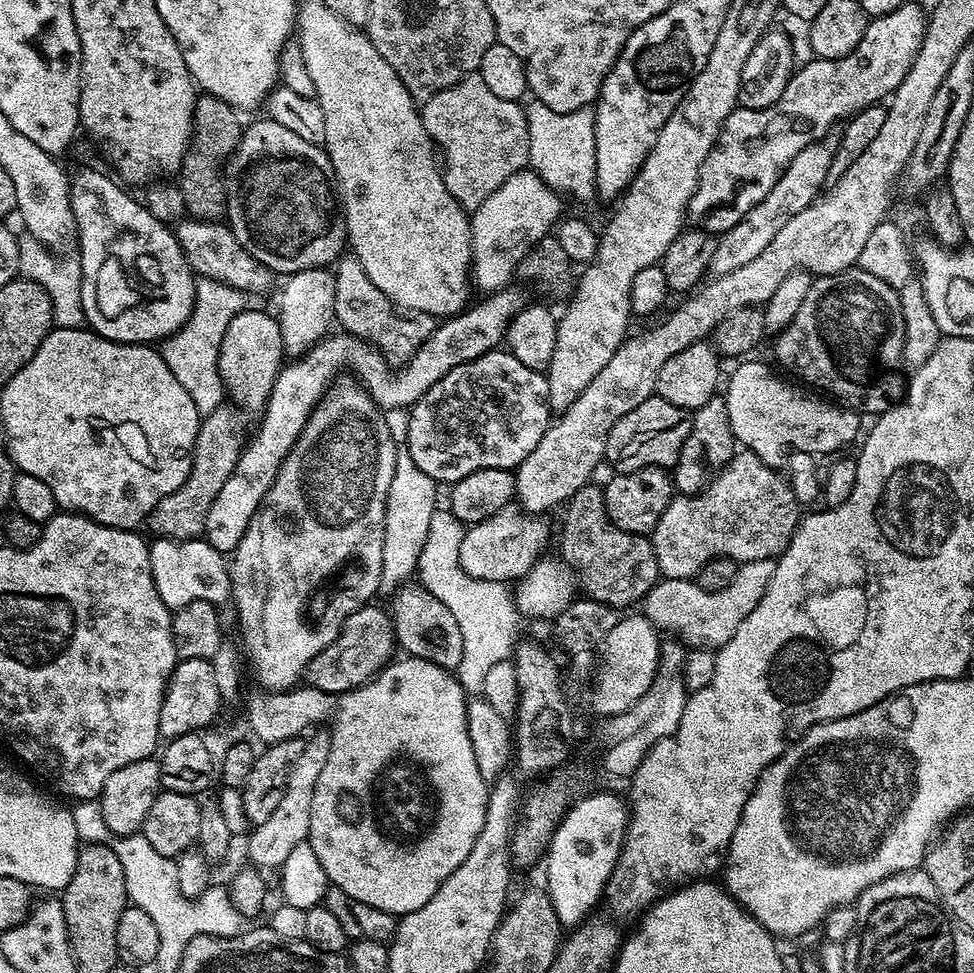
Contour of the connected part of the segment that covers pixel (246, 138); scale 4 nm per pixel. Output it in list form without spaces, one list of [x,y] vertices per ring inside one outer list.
[[[261,118],[243,129],[241,141],[223,169],[223,178],[227,189],[228,227],[241,246],[274,274],[328,268],[341,259],[348,244],[348,231],[338,188],[334,183],[336,175],[321,145],[306,142],[306,138],[298,138],[294,130],[286,130],[286,126],[278,126],[278,122]]]

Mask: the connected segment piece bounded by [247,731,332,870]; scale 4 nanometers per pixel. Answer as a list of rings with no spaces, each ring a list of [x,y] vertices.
[[[327,731],[316,732],[304,740],[304,749],[298,758],[297,765],[286,782],[286,794],[282,798],[278,810],[266,818],[266,822],[255,825],[251,829],[248,840],[248,856],[257,869],[279,869],[289,857],[294,846],[307,841],[310,830],[310,806],[314,802],[314,786],[318,786],[318,778],[326,766],[326,758],[330,758],[331,735]]]

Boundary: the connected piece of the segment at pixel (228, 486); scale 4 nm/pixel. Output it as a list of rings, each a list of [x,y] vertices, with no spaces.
[[[516,287],[500,288],[485,295],[481,304],[473,303],[458,315],[441,319],[430,338],[426,338],[418,351],[399,366],[390,367],[384,353],[369,340],[352,336],[343,330],[325,336],[309,352],[285,363],[270,390],[270,398],[264,403],[256,433],[253,436],[251,433],[250,443],[241,452],[234,474],[226,478],[222,490],[218,490],[218,498],[214,498],[210,506],[203,539],[223,554],[236,551],[238,542],[242,542],[242,534],[260,509],[260,503],[270,490],[282,462],[298,442],[310,414],[318,401],[324,399],[324,393],[332,385],[332,381],[341,375],[340,368],[348,367],[352,371],[349,373],[364,385],[379,408],[411,409],[413,404],[424,397],[426,390],[430,390],[434,382],[450,374],[454,366],[482,358],[482,354],[499,349],[505,343],[510,322],[530,300],[522,289]]]

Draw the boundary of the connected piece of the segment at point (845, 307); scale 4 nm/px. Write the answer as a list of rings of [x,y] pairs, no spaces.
[[[859,266],[848,268],[845,272],[835,272],[829,276],[816,276],[806,294],[806,298],[802,298],[802,306],[798,306],[798,314],[794,314],[794,318],[775,337],[775,340],[776,360],[785,368],[785,370],[783,369],[785,373],[793,372],[794,375],[801,376],[805,380],[805,382],[803,381],[805,385],[813,384],[813,386],[808,385],[813,389],[823,390],[825,393],[833,392],[833,394],[828,393],[833,397],[841,396],[841,398],[836,398],[839,398],[847,407],[853,410],[859,410],[861,413],[872,412],[871,414],[887,412],[893,404],[897,403],[905,395],[906,376],[900,373],[904,356],[904,319],[900,313],[899,291],[890,287],[886,282],[882,282],[882,278],[874,278],[874,274],[866,274]]]

